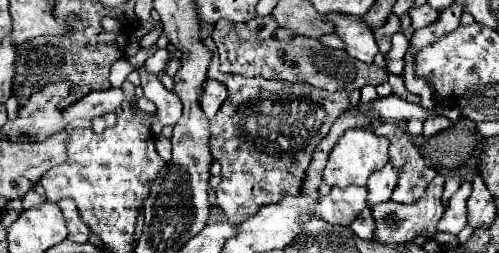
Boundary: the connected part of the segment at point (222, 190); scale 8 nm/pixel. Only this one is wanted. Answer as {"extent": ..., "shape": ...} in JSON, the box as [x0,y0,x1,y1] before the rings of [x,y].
{"extent":[203,36,359,222],"shape":[[[211,36],[203,44],[213,52],[207,68],[207,78],[227,86],[227,98],[215,118],[209,122],[211,154],[221,164],[223,180],[217,188],[217,204],[223,208],[229,222],[245,222],[255,216],[261,206],[279,202],[283,196],[301,192],[301,180],[311,154],[331,124],[351,106],[359,104],[359,90],[327,92],[307,82],[287,84],[281,92],[269,92],[267,82],[239,74],[223,74],[219,70],[217,48]]]}

